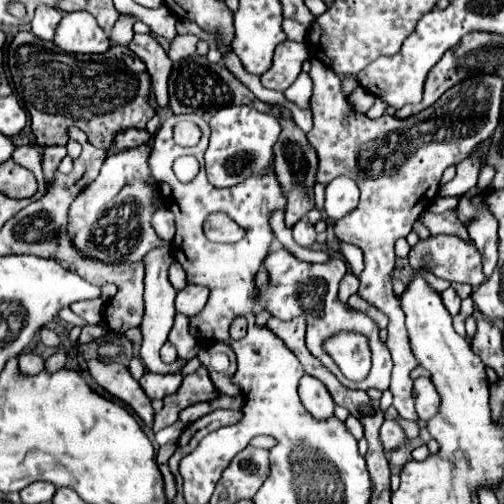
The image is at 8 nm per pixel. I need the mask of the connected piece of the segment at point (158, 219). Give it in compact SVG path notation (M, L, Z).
M155 212L151 220L153 220L151 224L155 226L157 236L161 236L163 242L171 244L173 234L175 234L175 224L173 224L173 216L171 216L171 212Z

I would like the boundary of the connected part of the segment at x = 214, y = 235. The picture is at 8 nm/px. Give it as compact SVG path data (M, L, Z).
M223 212L209 214L203 230L211 242L239 242L245 236L245 230Z

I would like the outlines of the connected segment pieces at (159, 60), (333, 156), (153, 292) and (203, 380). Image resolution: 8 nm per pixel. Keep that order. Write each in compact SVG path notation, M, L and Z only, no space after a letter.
M135 34L133 40L127 44L127 48L133 50L147 64L155 100L161 108L165 108L167 106L167 80L171 74L171 60L167 58L165 50L161 48L161 44L157 42L153 34Z
M311 58L309 76L313 80L313 130L307 134L307 140L319 156L317 182L327 184L337 176L347 176L355 180L361 190L359 206L349 216L335 222L335 236L365 252L365 268L357 276L357 294L389 318L387 348L393 356L393 406L401 418L417 422L411 398L413 380L409 376L417 362L409 350L405 316L391 286L391 270L395 268L393 246L397 238L411 232L413 222L433 204L443 170L465 160L471 154L471 148L487 140L497 128L503 80L499 76L471 76L447 90L431 108L415 116L399 120L383 114L381 118L371 120L347 104L341 92L341 80L331 68Z
M161 246L153 248L143 258L143 264L145 264L145 316L143 316L143 322L141 322L141 332L143 332L141 360L145 362L149 372L157 372L157 374L175 372L175 370L183 368L187 363L187 360L178 358L178 363L163 364L161 358L159 358L159 350L167 342L167 336L169 336L169 330L171 330L173 318L175 318L175 296L177 296L177 290L167 280L167 268L169 268L171 262L173 262L171 250L169 248L161 248Z
M201 366L197 372L185 376L181 388L171 394L171 396L165 396L163 402L163 410L155 414L155 422L153 422L153 432L159 432L161 428L165 426L171 426L177 418L179 418L179 412L195 402L205 402L205 400L213 400L217 398L219 392L215 392L215 386L209 378L209 372L205 366Z

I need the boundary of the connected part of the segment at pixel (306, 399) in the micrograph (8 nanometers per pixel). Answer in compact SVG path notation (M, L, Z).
M303 376L301 386L299 386L299 396L301 396L303 406L307 408L307 412L313 418L325 420L325 418L333 416L335 402L333 402L331 394L327 392L325 384L321 384L319 380L313 380L311 376Z

